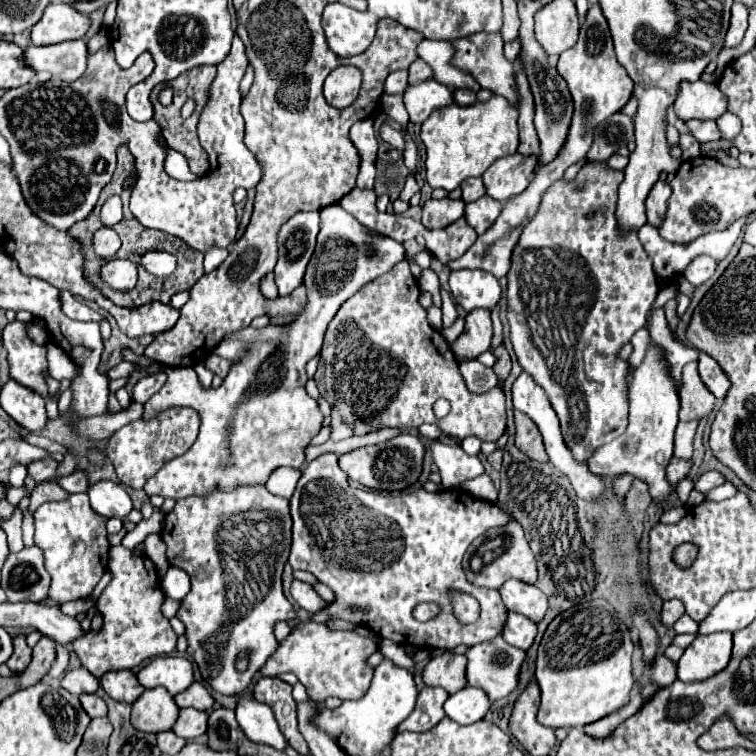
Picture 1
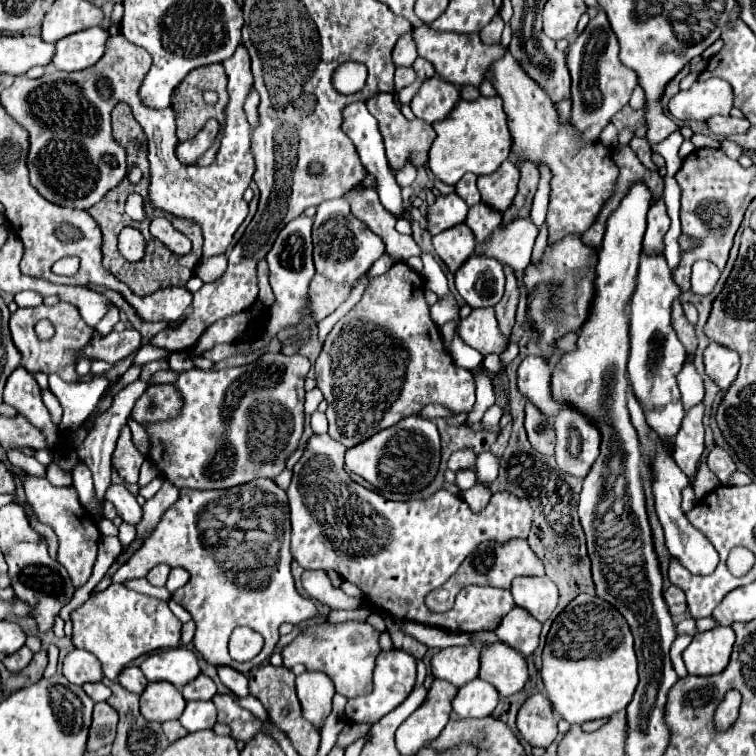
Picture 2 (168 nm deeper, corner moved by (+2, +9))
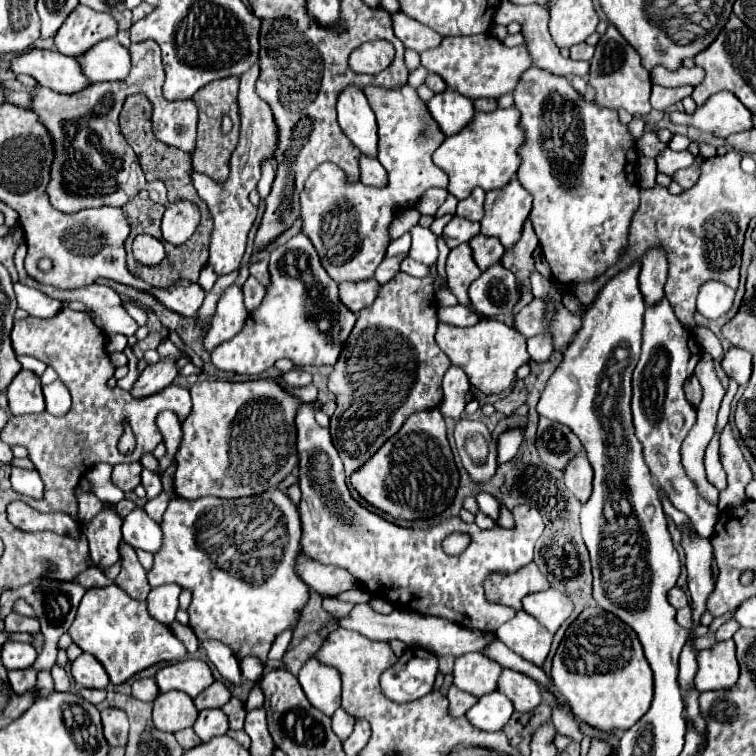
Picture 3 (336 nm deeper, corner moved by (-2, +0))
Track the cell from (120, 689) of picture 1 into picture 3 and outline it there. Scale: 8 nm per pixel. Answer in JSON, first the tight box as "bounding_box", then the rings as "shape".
{"bounding_box":[132,679,160,703],"shape":[[[140,679],[140,681],[134,681],[134,685],[132,685],[132,695],[136,699],[148,701],[148,703],[154,701],[158,697],[158,693],[160,693],[160,689],[154,679]]]}

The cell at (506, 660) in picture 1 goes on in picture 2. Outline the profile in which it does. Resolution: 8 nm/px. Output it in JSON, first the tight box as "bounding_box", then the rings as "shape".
{"bounding_box":[478,642,528,696],"shape":[[[492,642],[480,654],[478,678],[490,682],[502,696],[520,692],[528,680],[526,658],[504,642]]]}

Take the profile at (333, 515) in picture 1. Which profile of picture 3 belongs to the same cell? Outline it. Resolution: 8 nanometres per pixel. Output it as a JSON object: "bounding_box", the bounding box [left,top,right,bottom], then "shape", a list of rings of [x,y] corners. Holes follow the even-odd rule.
{"bounding_box":[296,403,544,633],"shape":[[[312,403],[298,407],[296,449],[300,459],[298,485],[302,489],[298,509],[302,519],[302,553],[320,563],[348,569],[370,595],[388,599],[400,609],[442,617],[468,629],[494,633],[516,615],[512,607],[486,603],[482,585],[488,573],[508,575],[532,561],[534,543],[544,531],[542,517],[536,509],[528,505],[514,507],[514,529],[496,525],[482,531],[476,523],[464,523],[460,517],[452,517],[430,529],[402,529],[364,509],[350,497],[342,459],[332,445],[328,429],[316,423]],[[450,533],[470,535],[470,545],[456,557],[442,551],[442,541]]]}

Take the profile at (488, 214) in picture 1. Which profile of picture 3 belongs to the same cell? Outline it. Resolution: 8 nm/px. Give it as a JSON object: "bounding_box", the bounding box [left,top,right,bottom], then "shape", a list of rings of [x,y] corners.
{"bounding_box":[470,235,504,271],"shape":[[[476,235],[470,241],[470,247],[472,247],[472,257],[482,271],[486,271],[486,267],[492,267],[494,263],[500,263],[504,255],[502,243],[498,239],[484,237],[484,235]]]}

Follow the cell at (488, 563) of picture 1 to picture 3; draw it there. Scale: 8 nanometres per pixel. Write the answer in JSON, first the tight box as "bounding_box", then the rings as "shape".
{"bounding_box":[484,563,550,611],"shape":[[[528,563],[514,575],[492,575],[484,583],[486,599],[492,603],[502,603],[508,607],[514,607],[516,611],[522,609],[522,599],[530,593],[546,591],[550,585],[546,577],[538,571],[534,563]]]}

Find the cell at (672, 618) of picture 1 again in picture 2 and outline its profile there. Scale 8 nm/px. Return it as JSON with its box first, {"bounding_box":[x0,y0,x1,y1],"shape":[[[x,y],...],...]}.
{"bounding_box":[664,586,686,606],"shape":[[[670,586],[670,588],[664,592],[664,600],[666,600],[668,606],[674,606],[674,604],[686,602],[686,596],[684,596],[684,592],[682,592],[678,586]]]}

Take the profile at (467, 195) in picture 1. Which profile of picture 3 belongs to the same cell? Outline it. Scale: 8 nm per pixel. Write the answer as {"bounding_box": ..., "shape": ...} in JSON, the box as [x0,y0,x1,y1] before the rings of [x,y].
{"bounding_box":[454,189,486,221],"shape":[[[474,189],[468,199],[458,201],[454,215],[466,217],[470,221],[480,221],[484,215],[484,197],[486,197],[486,193],[482,189]]]}

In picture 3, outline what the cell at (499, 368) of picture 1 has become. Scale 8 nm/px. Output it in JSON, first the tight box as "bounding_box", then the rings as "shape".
{"bounding_box":[502,221,538,283],"shape":[[[526,221],[520,241],[514,245],[514,249],[506,251],[504,257],[502,257],[502,265],[506,269],[510,269],[514,275],[518,275],[518,283],[522,283],[526,277],[530,277],[532,271],[536,271],[534,259],[532,259],[536,245],[538,245],[538,239],[532,231],[530,221]]]}

